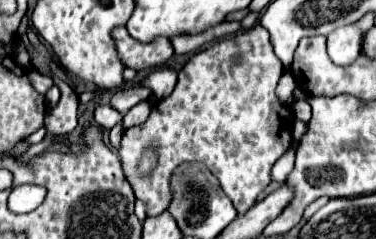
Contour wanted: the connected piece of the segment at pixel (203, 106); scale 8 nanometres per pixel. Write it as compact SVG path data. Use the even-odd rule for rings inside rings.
M257 24L251 30L243 30L233 38L223 38L213 46L195 54L179 72L179 80L171 96L157 102L151 116L141 126L127 128L123 132L121 150L117 152L123 164L125 178L129 180L135 196L145 202L147 216L161 214L171 202L169 176L181 162L203 162L211 174L221 182L223 192L231 198L235 210L243 214L257 196L271 182L271 168L279 156L291 146L291 112L277 100L275 86L283 74L281 60L273 54L267 30ZM153 148L157 152L157 166L149 174L139 172L139 160L145 150Z

